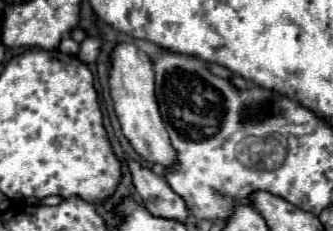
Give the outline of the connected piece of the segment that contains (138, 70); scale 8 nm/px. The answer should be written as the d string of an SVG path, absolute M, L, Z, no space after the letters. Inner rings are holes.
M121 42L113 50L113 70L109 76L111 98L113 98L123 134L131 142L133 150L147 162L159 164L165 172L169 172L177 162L177 154L169 142L169 134L159 114L159 106L155 100L155 74L151 66L153 66L151 58L145 52L141 52L133 44Z

